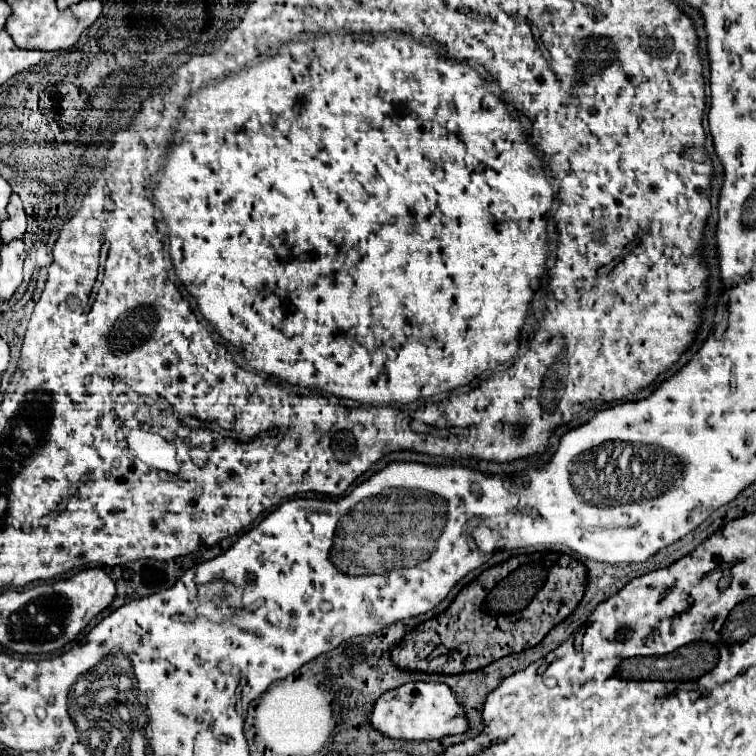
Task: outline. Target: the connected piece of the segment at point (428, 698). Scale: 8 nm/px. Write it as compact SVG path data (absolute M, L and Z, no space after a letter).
M405 683L397 689L385 691L369 713L369 725L391 739L405 741L429 741L445 735L457 735L467 731L467 719L451 689L443 683Z

